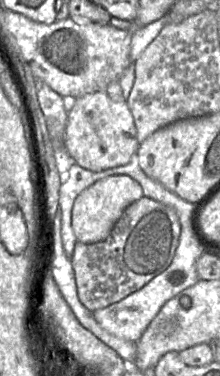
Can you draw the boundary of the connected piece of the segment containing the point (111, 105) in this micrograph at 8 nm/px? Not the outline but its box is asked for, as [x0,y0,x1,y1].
[64,91,139,171]

